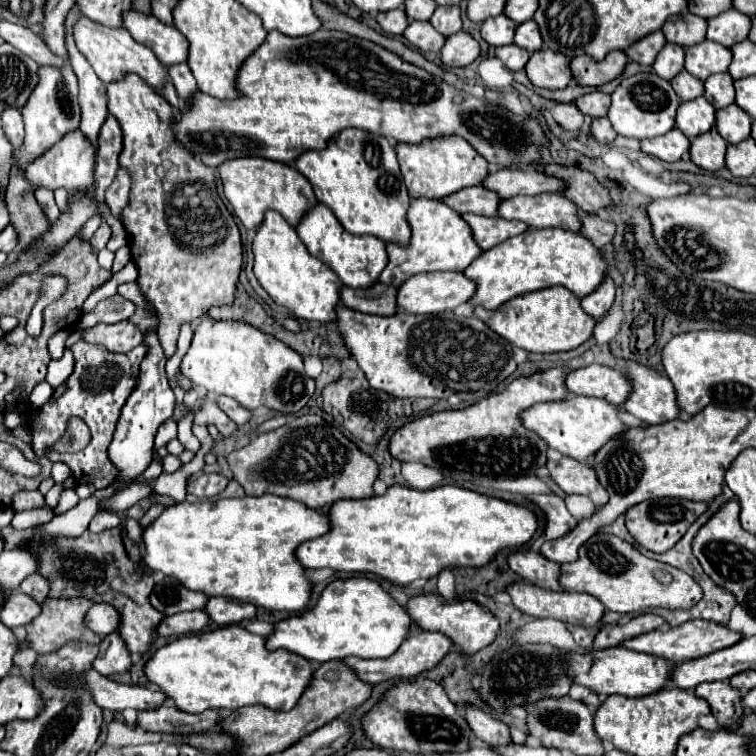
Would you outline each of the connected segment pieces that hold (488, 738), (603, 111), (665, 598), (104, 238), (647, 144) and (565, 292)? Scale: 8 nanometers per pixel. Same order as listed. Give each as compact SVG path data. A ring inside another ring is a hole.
M465 705L465 719L469 723L469 727L473 729L473 733L485 741L491 747L499 747L499 745L507 745L511 743L509 739L509 727L491 717L489 713L485 713L483 709L475 707L475 705Z
M595 91L595 93L589 93L589 95L579 97L575 101L575 105L579 107L579 111L583 115L589 115L589 117L607 117L609 101L611 101L609 95L601 93L601 91Z
M595 533L585 545L581 545L579 559L573 563L561 565L559 581L567 591L589 593L589 595L597 597L601 601L601 605L605 605L605 609L617 611L617 613L645 611L649 607L689 609L703 595L701 587L685 571L659 563L655 559L649 559L649 557L641 555L635 547L631 547L627 541L623 541L615 535L609 535L609 533ZM655 569L663 569L663 571L671 573L673 581L669 585L661 585L653 577Z
M102 219L100 227L91 237L91 246L99 250L105 248L108 240L111 237L111 233L112 232L109 225L105 222L105 220Z
M677 127L661 137L641 141L641 149L647 155L653 155L653 157L667 161L667 163L675 163L675 161L685 159L689 155L689 145L691 145L691 141Z
M547 287L543 291L531 291L525 295L517 295L509 303L503 303L495 311L475 309L473 313L485 321L495 333L505 337L509 343L533 351L533 353L557 353L579 347L591 337L591 331L597 321L589 317L581 305L581 301L565 287Z

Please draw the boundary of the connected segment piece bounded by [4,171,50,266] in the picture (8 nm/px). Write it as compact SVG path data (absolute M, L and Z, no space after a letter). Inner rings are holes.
M25 171L13 173L13 177L9 181L9 189L7 189L9 191L7 203L13 213L13 225L17 225L21 241L19 241L17 249L8 254L4 266L12 265L21 254L21 249L25 249L33 241L33 237L37 237L49 229L49 221L33 197L33 193L29 193L29 197L25 197L25 201L21 201L21 193L25 193L25 189L29 189L29 181L25 181Z

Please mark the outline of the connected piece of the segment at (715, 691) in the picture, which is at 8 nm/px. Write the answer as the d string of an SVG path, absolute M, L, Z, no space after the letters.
M727 681L701 683L701 685L695 687L695 693L709 703L711 713L715 715L715 719L721 727L727 729L737 721L739 691L733 689Z

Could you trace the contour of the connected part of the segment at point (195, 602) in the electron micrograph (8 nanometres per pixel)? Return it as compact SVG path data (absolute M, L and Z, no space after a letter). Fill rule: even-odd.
M163 577L155 583L155 587L149 595L149 601L163 615L175 615L181 611L203 609L207 603L207 597L205 597L205 593L185 589L179 581L175 581L171 577Z

